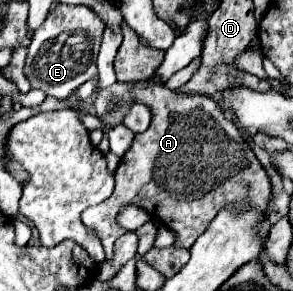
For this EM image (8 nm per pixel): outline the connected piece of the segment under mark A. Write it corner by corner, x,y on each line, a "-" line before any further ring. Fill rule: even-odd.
135,83
133,97
151,109
153,121
145,133
135,135
131,149
115,171
115,191
103,203
83,211
83,223
93,229
105,249
105,261
113,257
113,243
125,233
115,221
123,203
145,209
163,221
175,235
177,247
191,247
213,217
231,201
265,209
271,197
271,181
257,161
237,125
229,121
205,95
183,95
163,85

